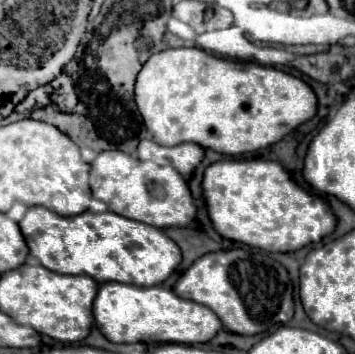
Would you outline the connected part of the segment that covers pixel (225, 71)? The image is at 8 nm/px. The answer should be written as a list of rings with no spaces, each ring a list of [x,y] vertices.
[[[200,48],[152,54],[138,72],[134,100],[156,144],[194,142],[228,156],[268,148],[316,114],[316,96],[300,78],[256,62],[216,58]]]

